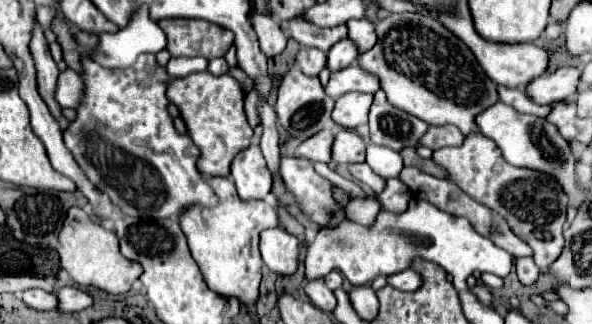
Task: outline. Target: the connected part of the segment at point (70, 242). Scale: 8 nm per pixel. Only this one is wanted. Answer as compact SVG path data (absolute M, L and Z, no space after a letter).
M72 207L64 219L62 231L58 235L58 255L60 267L82 287L98 287L108 293L128 293L132 283L140 277L142 267L136 261L128 261L120 255L118 239L112 231L102 229L94 223L84 209Z

